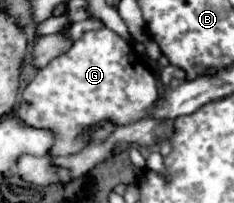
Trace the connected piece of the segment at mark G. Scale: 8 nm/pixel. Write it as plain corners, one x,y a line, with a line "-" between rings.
100,27
94,31
86,31
64,55
56,57
44,69
36,73
36,77
28,83
22,95
22,103
16,109
16,115
32,127
52,129
56,133
56,145
50,155
72,155
84,149
88,143
86,139
78,139
78,133
92,123
102,119
114,119
118,125
128,125
142,119
144,111
156,101
158,97
158,83
154,75
136,59
130,43
118,37
108,27

